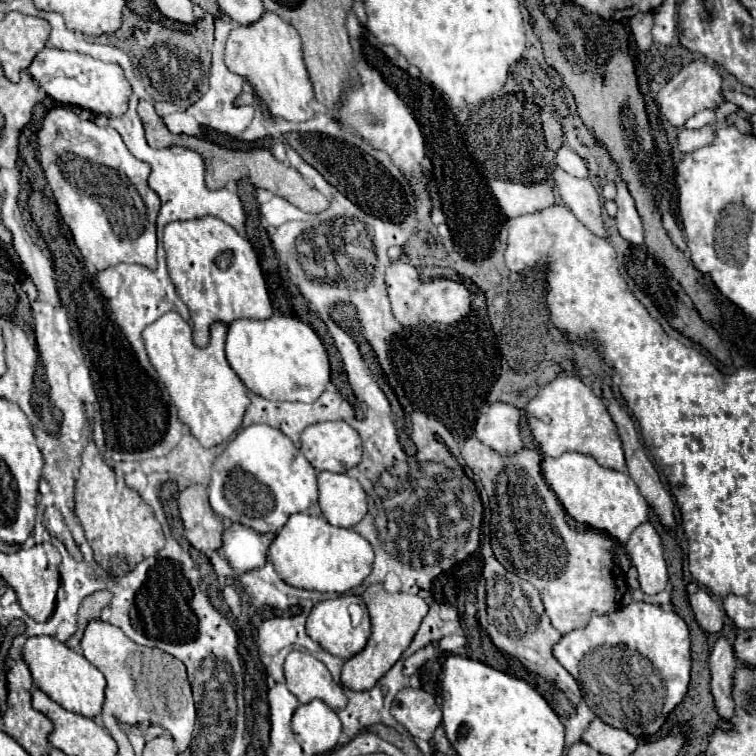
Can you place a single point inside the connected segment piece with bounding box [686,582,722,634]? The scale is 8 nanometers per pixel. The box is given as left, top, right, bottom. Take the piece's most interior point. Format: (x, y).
(709, 615)

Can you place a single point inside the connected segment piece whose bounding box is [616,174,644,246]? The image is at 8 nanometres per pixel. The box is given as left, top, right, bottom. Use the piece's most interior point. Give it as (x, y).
(629, 224)

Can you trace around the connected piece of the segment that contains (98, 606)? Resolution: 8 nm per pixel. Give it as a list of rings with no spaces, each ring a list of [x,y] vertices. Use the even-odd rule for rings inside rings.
[[[110,590],[94,592],[92,596],[88,596],[88,598],[84,598],[84,600],[82,600],[80,610],[78,610],[78,630],[76,630],[76,634],[66,642],[66,646],[70,646],[72,650],[74,650],[74,648],[78,648],[78,644],[80,644],[80,638],[82,638],[82,634],[84,634],[86,624],[88,624],[90,620],[98,620],[98,616],[100,616],[102,608],[104,608],[104,606],[108,606],[108,604],[110,604],[110,600],[112,600]]]

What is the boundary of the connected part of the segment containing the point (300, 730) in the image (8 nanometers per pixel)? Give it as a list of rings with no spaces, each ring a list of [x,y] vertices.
[[[312,700],[296,708],[292,732],[306,754],[326,754],[338,744],[342,722],[322,700]]]

